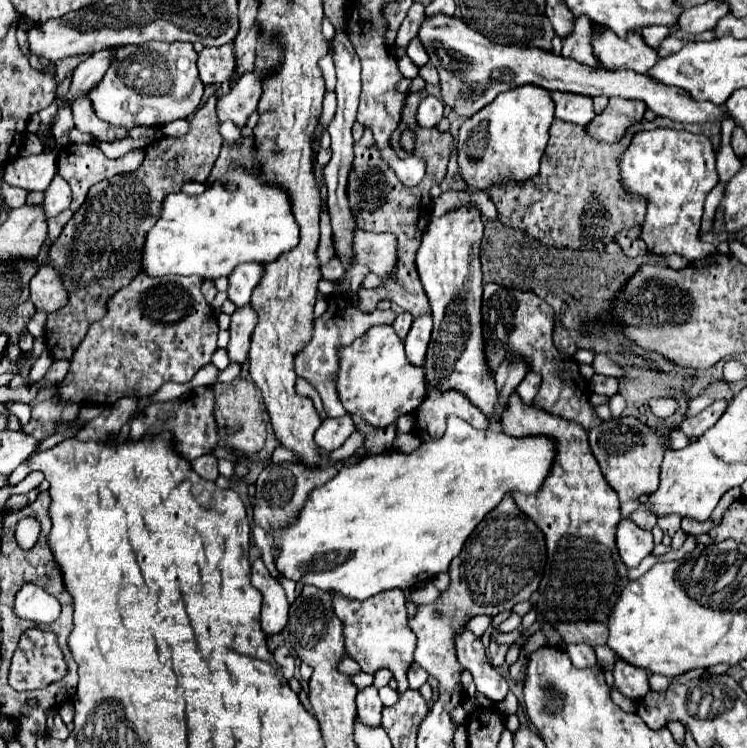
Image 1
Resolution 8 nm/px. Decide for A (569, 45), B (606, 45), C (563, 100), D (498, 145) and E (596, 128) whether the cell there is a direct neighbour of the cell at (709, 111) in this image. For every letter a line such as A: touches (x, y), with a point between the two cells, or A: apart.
A: touches (579, 61)
B: touches (624, 68)
C: touches (573, 92)
D: touches (511, 89)
E: touches (630, 98)

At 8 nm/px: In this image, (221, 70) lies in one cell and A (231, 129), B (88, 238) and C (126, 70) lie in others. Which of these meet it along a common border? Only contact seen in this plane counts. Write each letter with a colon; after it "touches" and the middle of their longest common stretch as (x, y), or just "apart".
A: apart
B: touches (224, 81)
C: touches (198, 70)

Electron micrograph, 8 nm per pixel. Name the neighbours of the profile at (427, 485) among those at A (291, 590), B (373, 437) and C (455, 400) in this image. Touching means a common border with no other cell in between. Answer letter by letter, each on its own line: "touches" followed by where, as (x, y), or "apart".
A: touches (289, 578)
B: touches (378, 453)
C: touches (464, 421)

